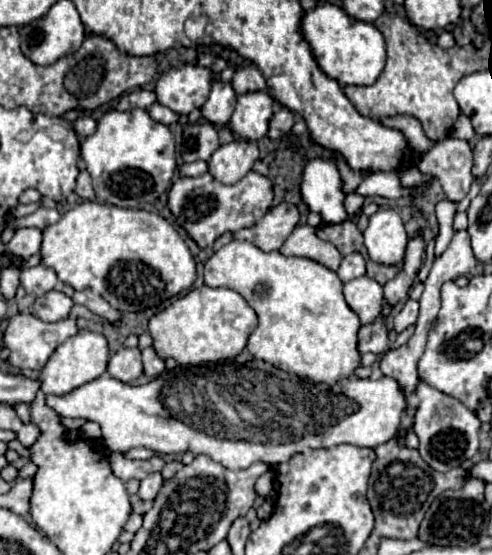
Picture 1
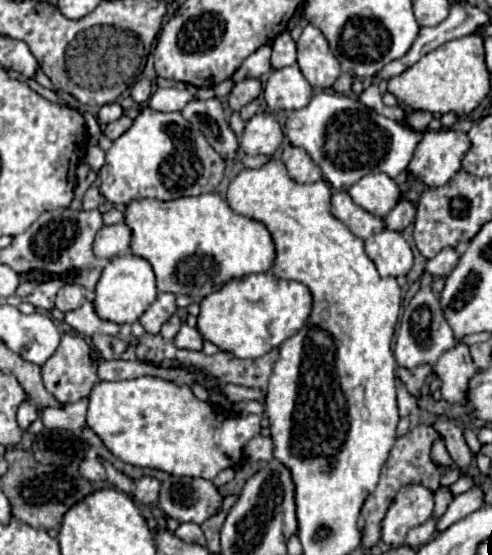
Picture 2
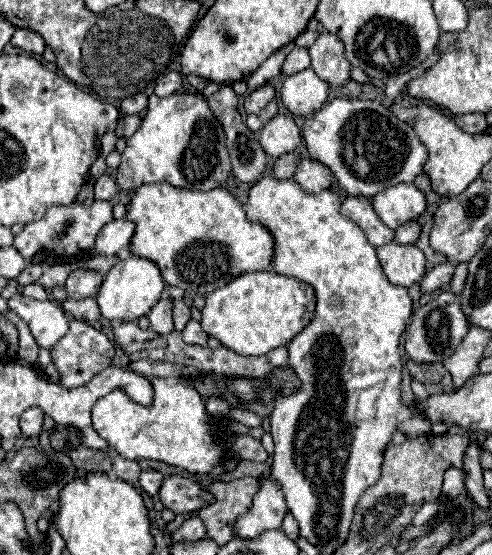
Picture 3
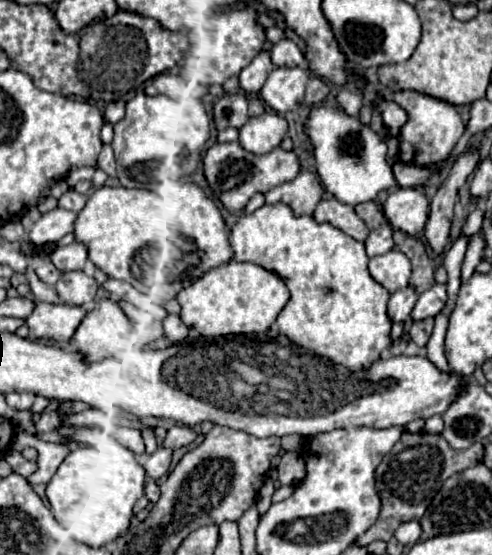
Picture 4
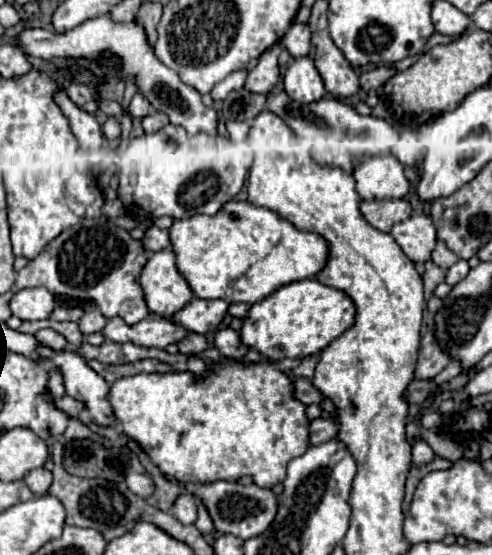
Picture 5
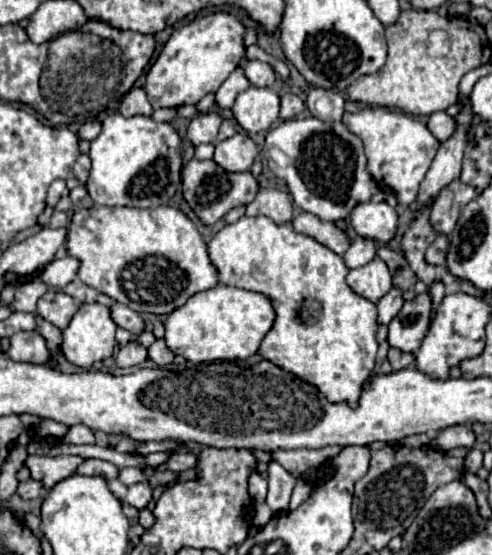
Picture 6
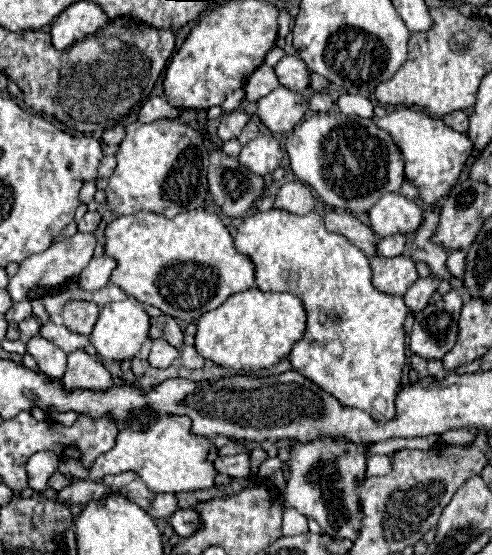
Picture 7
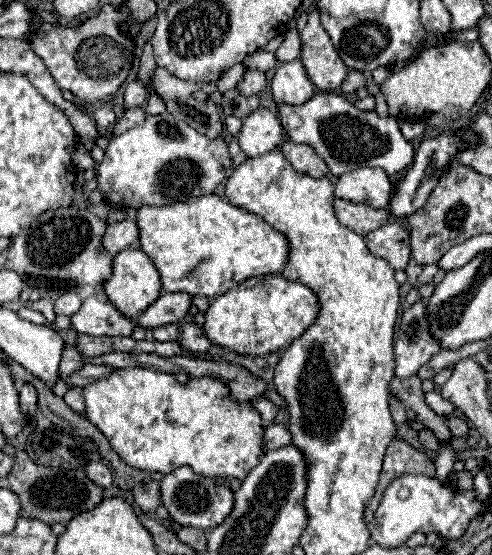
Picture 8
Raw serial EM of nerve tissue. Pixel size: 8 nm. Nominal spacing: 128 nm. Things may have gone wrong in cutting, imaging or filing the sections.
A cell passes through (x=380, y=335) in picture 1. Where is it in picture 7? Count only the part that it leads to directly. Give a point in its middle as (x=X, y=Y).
(x=419, y=297)

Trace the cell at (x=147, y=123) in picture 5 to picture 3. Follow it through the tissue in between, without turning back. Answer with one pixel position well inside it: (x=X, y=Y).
(x=128, y=126)

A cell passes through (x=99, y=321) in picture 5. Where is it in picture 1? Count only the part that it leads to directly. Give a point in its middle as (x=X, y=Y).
(x=55, y=307)

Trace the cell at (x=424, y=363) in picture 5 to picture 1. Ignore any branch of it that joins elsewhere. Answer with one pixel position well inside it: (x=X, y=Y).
(x=407, y=315)

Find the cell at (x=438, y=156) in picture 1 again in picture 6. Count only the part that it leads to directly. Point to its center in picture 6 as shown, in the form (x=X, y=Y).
(x=448, y=205)

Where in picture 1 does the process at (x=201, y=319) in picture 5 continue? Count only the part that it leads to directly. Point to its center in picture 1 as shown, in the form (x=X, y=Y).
(x=126, y=365)

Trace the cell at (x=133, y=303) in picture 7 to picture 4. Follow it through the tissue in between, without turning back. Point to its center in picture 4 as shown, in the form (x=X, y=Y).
(x=104, y=333)

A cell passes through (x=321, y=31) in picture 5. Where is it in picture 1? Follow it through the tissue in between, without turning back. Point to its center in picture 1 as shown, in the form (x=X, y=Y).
(x=248, y=79)

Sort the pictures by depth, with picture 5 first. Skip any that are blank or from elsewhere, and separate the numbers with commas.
5, 8, 2, 3, 7, 6, 4, 1

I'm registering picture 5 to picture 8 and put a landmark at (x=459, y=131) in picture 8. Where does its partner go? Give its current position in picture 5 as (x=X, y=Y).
(x=468, y=127)

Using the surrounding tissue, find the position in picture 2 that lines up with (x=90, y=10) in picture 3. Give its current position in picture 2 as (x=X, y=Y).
(x=67, y=19)

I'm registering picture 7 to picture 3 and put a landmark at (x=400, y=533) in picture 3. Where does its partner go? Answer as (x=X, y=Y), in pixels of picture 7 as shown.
(x=418, y=537)

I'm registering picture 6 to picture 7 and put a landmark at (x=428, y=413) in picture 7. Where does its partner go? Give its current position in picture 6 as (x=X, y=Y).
(x=401, y=413)

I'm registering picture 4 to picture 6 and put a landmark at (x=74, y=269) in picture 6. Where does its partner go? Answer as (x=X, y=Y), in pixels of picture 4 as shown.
(x=93, y=253)

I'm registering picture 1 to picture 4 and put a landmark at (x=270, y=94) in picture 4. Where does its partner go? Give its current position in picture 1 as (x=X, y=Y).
(x=239, y=120)

